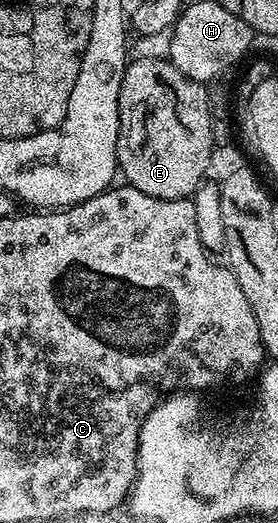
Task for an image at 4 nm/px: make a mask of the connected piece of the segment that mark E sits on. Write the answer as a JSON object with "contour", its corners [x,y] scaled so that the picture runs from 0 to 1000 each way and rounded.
{"contour":[[[594,109],[496,111],[457,117],[424,185],[424,321],[435,338],[518,375],[576,382],[683,379],[745,338],[755,300],[777,294],[766,272],[766,229],[745,166],[698,157],[637,134]]]}

